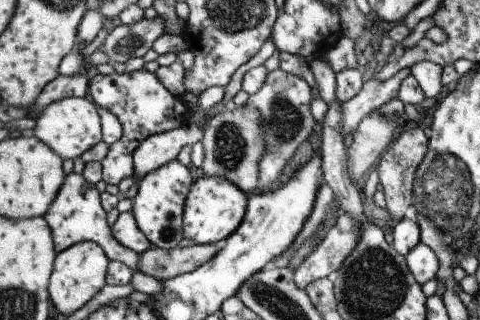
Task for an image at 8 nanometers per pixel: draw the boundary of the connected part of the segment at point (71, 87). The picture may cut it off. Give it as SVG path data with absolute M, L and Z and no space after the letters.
M86 68L81 73L65 76L58 74L54 79L51 79L39 93L34 106L40 111L49 103L67 98L67 97L82 97L86 95L86 87L88 87L88 79L86 78Z

